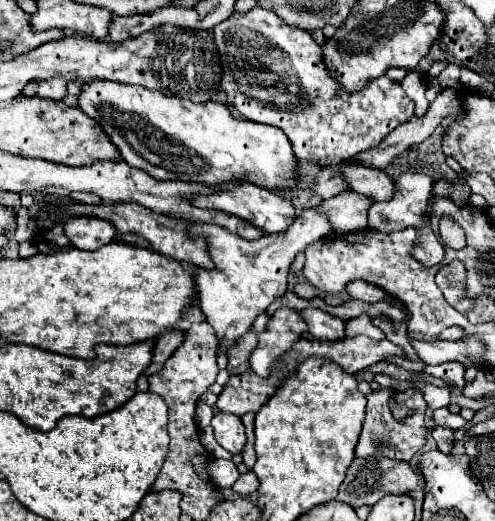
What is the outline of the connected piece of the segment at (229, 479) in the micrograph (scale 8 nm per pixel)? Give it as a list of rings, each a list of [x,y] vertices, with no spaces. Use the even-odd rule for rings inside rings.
[[[208,459],[208,473],[212,475],[212,481],[220,489],[232,487],[232,483],[238,479],[238,469],[232,461],[226,459]]]

